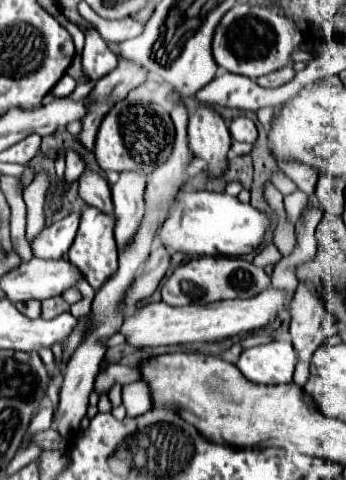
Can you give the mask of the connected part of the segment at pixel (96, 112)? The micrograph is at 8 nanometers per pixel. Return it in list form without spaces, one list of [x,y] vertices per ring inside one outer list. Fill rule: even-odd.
[[[120,59],[116,69],[112,69],[108,75],[104,75],[100,81],[96,81],[94,91],[90,93],[94,99],[94,107],[90,109],[86,119],[82,119],[84,129],[78,135],[78,139],[88,149],[94,147],[96,131],[98,131],[98,125],[100,125],[102,117],[106,115],[106,111],[110,111],[110,107],[116,101],[124,99],[134,87],[144,83],[146,75],[148,75],[148,71],[142,65],[138,65],[130,59]]]

